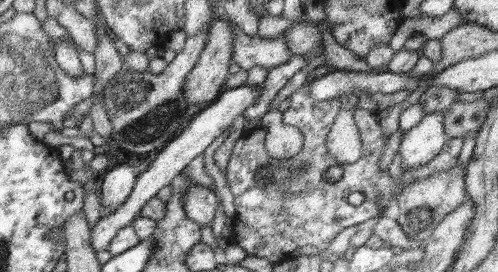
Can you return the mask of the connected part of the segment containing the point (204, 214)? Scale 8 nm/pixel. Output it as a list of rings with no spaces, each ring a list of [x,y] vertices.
[[[192,182],[188,189],[184,189],[183,202],[187,215],[196,223],[202,227],[212,224],[218,209],[218,197],[209,186]]]

